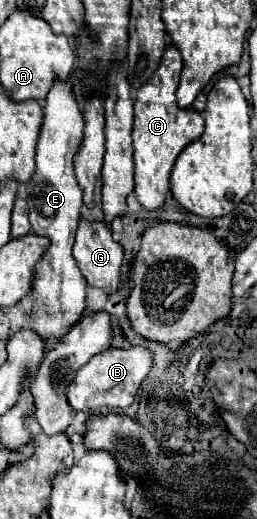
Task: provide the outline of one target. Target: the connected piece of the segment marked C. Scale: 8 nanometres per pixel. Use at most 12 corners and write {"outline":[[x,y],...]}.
{"outline":[[167,46],[139,88],[133,122],[135,194],[165,204],[179,152],[203,116],[177,106],[183,62]]}

